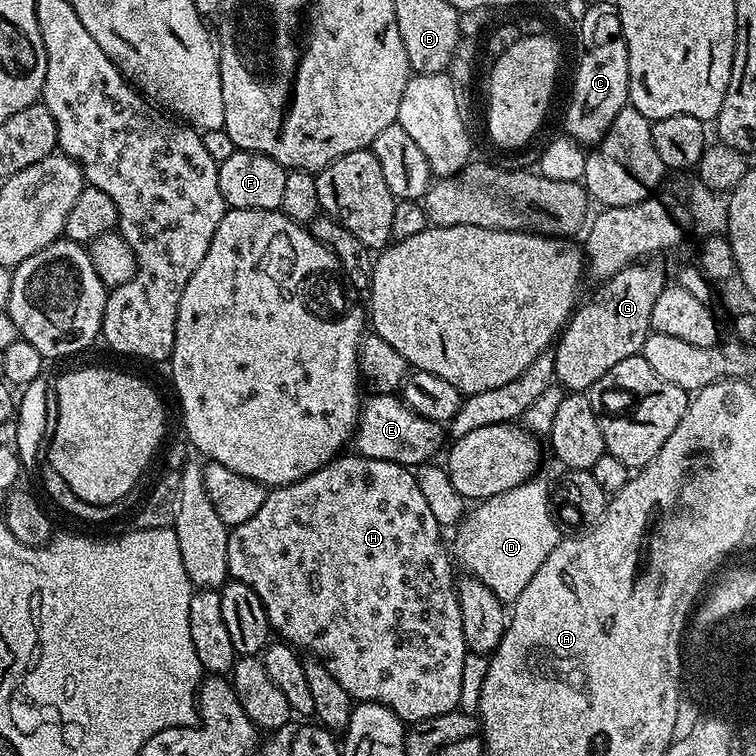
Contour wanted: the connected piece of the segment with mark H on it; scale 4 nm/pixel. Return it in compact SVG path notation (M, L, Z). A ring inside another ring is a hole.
M359 454L348 455L337 456L335 460L324 464L317 472L298 482L273 487L254 518L229 531L226 546L228 575L238 582L246 582L246 586L250 586L250 590L254 590L258 598L262 598L262 606L266 606L269 629L275 635L277 632L280 635L277 637L283 643L320 660L353 701L378 702L394 710L394 714L398 714L398 718L408 724L457 711L462 689L463 660L469 651L462 634L462 610L458 606L454 576L452 580L453 561L450 559L449 549L448 552L444 549L444 540L440 537L442 527L435 521L425 501L425 495L419 489L417 473L411 467L389 460L371 460Z

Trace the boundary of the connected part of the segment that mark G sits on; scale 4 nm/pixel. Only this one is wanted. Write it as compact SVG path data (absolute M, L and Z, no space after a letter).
M648 262L630 264L603 281L597 287L600 289L573 311L554 344L555 383L561 388L587 393L588 387L598 382L610 366L643 353L652 326L650 313L654 302L658 302L658 294L666 287L663 270L656 264L644 263Z

